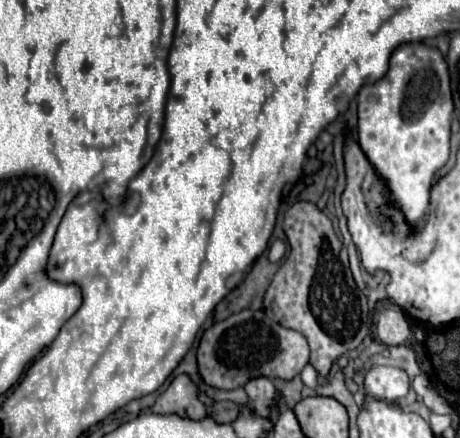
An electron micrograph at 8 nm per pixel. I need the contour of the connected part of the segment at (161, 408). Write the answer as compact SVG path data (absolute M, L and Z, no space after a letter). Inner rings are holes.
M176 376L152 406L156 414L178 414L190 420L204 420L206 408L198 400L196 386L188 376Z

